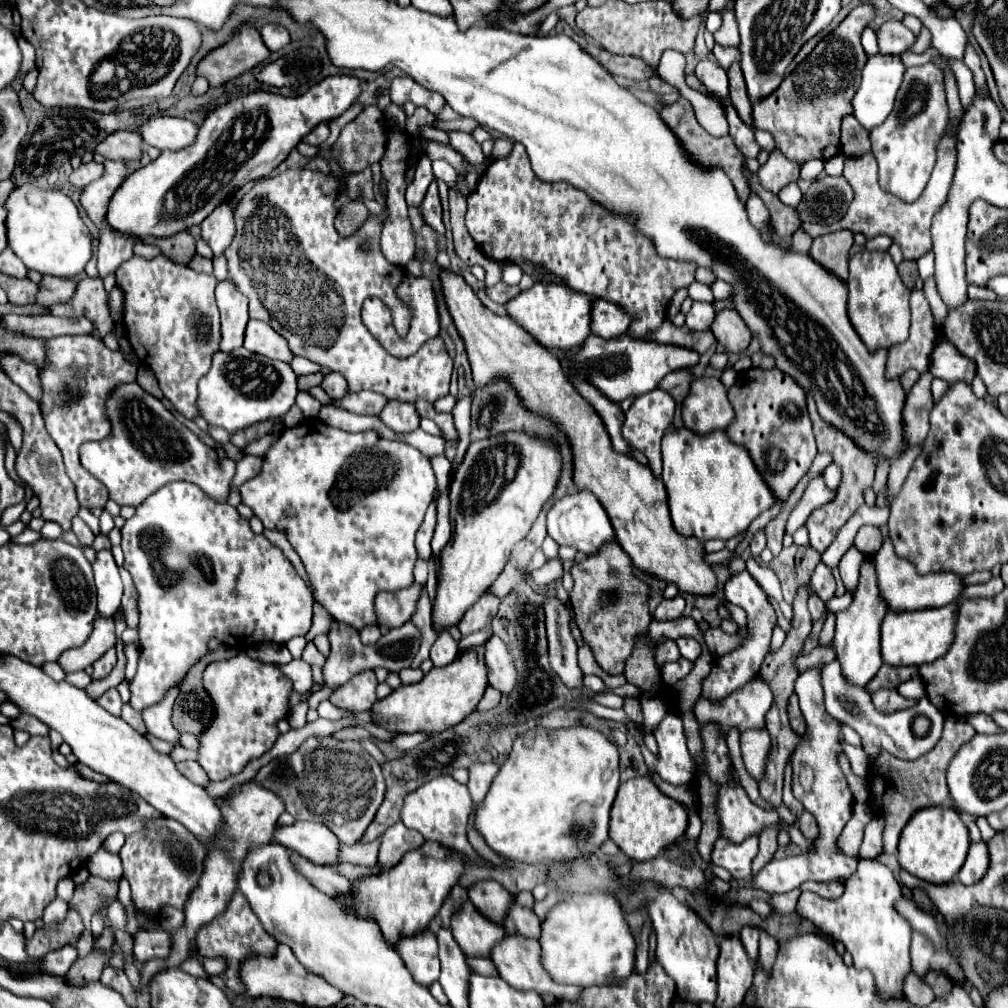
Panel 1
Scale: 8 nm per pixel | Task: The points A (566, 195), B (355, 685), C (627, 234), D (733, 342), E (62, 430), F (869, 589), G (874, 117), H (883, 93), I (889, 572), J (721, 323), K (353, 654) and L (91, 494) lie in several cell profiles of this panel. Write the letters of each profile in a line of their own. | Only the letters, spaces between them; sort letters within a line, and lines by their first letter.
A C
B
D J
E L
F
G H
I
K

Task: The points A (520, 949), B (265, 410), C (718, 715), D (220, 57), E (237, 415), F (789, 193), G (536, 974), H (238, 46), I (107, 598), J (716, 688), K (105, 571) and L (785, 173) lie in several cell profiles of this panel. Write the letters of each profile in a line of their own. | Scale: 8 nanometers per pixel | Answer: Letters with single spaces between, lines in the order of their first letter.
A G
B E
C
D H
F
I K
J
L

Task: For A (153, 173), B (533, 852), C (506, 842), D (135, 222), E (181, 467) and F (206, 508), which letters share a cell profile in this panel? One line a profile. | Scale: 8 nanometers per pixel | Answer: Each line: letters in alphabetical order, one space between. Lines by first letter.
A D
B C
E
F

